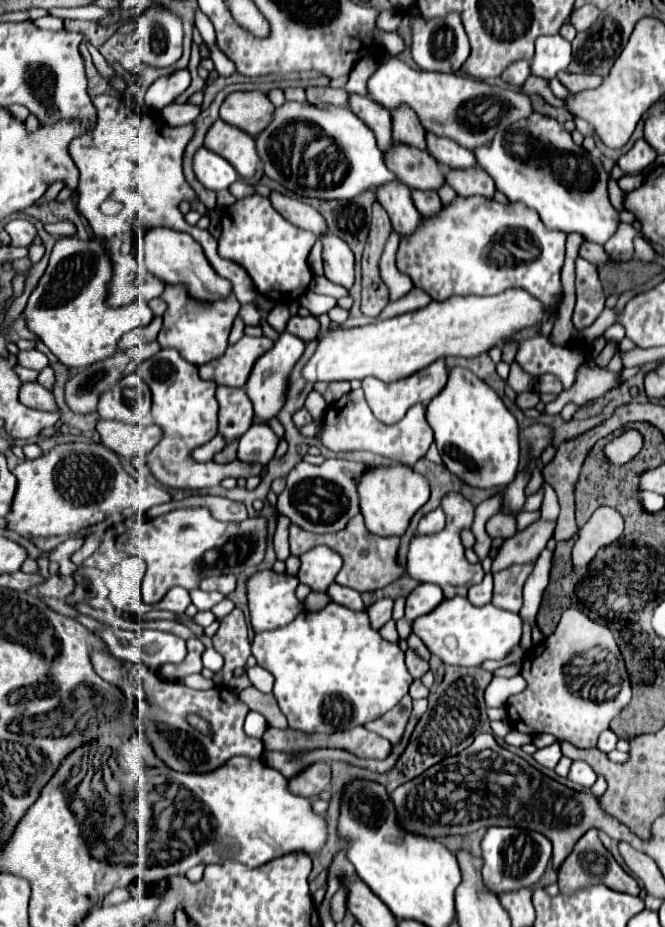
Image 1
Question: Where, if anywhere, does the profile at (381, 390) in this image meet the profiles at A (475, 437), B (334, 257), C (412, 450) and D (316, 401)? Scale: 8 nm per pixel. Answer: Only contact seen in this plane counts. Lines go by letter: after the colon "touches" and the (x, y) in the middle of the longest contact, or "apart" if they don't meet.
A: touches (441, 390)
B: apart
C: touches (381, 421)
D: apart

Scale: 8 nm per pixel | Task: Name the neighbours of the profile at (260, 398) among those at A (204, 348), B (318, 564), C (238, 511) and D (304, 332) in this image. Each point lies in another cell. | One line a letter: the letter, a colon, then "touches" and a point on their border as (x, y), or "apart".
A: apart
B: apart
C: apart
D: touches (295, 335)

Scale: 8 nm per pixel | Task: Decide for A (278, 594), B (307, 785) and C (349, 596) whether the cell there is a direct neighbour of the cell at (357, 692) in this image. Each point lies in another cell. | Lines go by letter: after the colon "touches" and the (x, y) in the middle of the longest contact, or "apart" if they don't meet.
A: touches (283, 626)
B: apart
C: touches (347, 606)

